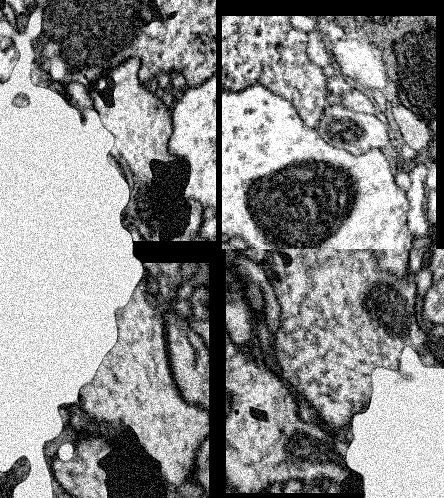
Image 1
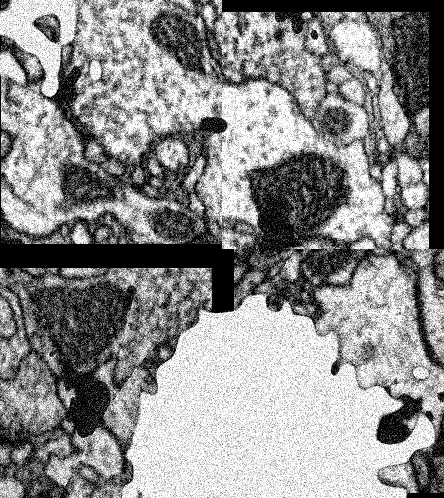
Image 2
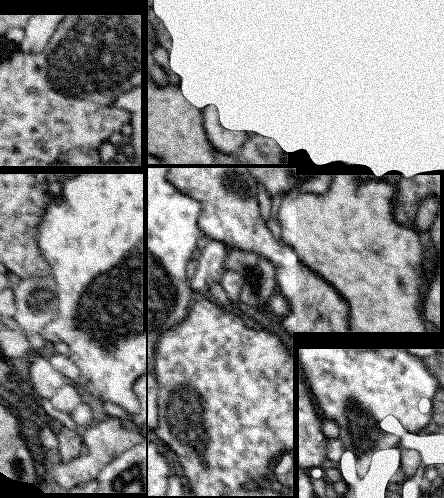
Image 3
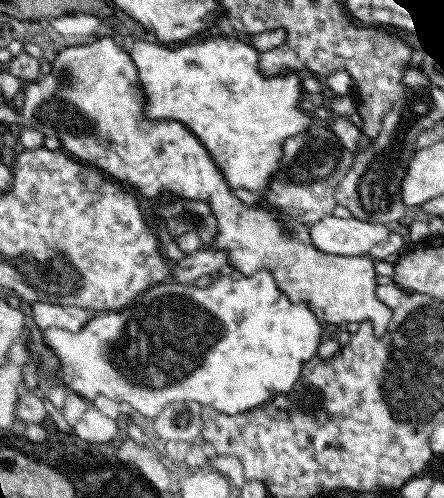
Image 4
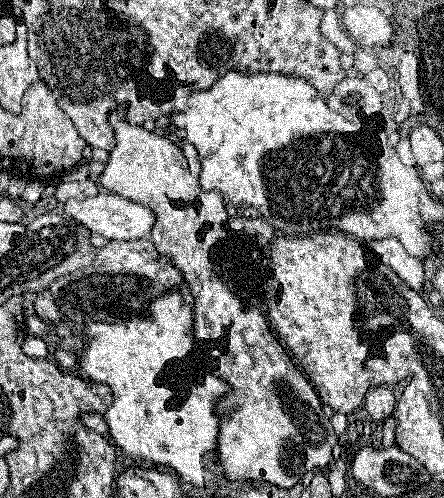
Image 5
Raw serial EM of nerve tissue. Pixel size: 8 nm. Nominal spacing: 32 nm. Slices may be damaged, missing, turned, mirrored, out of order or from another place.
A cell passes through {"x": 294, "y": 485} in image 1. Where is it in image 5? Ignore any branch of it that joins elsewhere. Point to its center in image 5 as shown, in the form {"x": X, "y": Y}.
{"x": 320, "y": 490}

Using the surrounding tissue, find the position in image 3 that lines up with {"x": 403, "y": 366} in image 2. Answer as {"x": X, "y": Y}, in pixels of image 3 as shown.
{"x": 367, "y": 283}

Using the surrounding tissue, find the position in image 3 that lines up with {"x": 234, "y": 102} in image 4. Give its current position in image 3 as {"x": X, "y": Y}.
{"x": 364, "y": 248}

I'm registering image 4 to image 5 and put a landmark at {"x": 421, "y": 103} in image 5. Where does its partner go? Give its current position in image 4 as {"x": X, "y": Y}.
{"x": 128, "y": 458}

